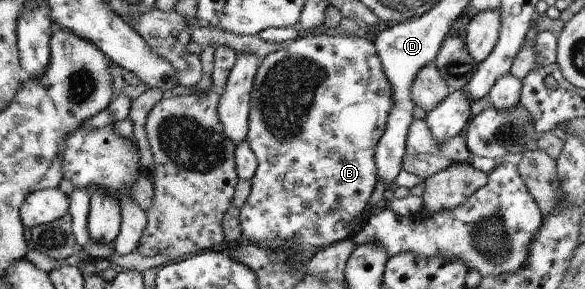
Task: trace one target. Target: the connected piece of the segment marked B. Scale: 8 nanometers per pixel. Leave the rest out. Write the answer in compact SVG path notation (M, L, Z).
M303 32L297 39L284 43L284 48L264 56L259 64L254 86L251 92L252 104L248 120L247 140L256 154L257 168L251 179L251 192L239 208L239 219L242 227L242 241L255 245L272 244L273 242L290 242L311 252L326 246L337 244L344 238L351 238L364 226L365 208L376 186L376 145L386 130L386 122L392 110L392 86L386 78L376 45L368 38L357 37L347 33L347 36L330 34L311 34Z

